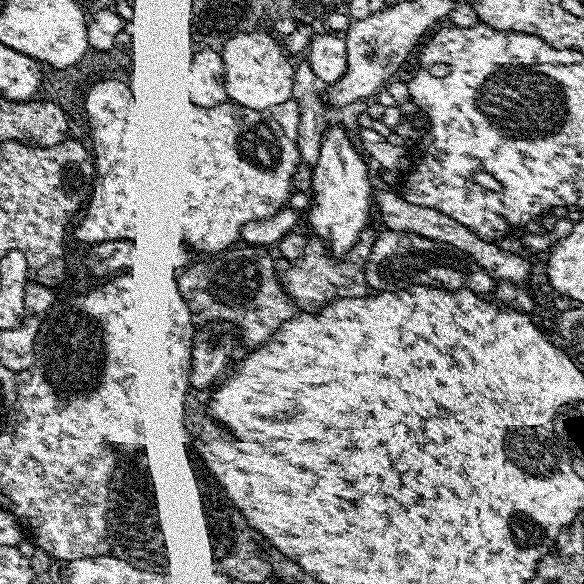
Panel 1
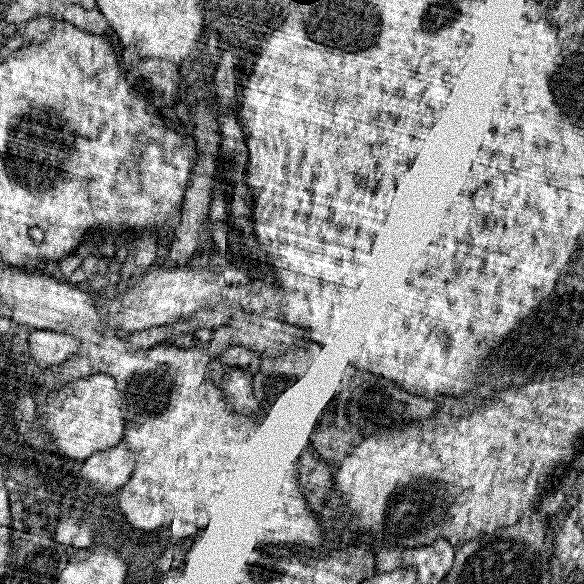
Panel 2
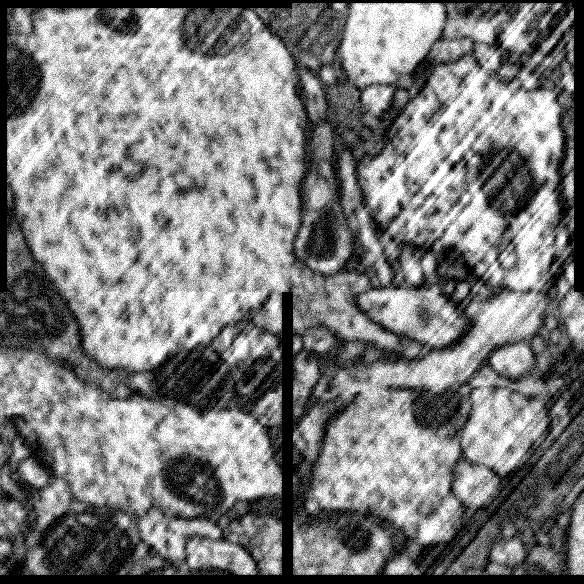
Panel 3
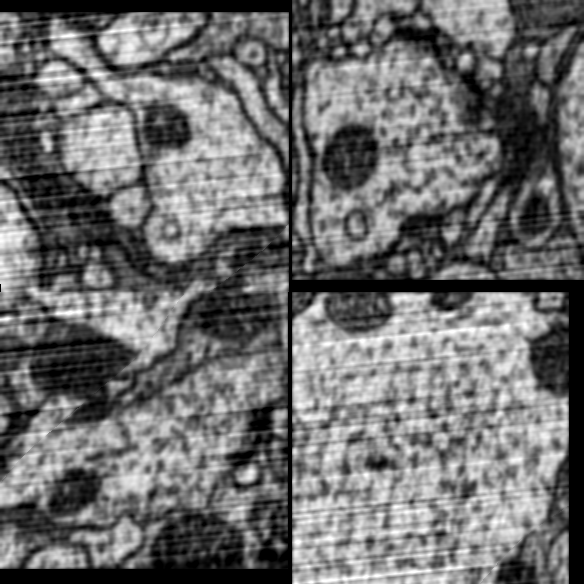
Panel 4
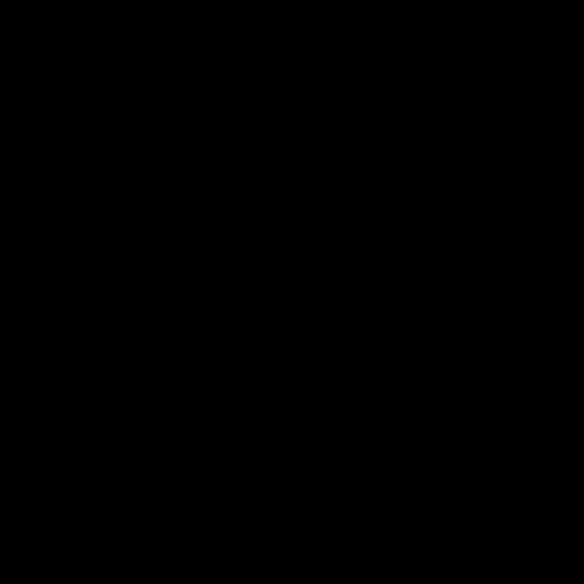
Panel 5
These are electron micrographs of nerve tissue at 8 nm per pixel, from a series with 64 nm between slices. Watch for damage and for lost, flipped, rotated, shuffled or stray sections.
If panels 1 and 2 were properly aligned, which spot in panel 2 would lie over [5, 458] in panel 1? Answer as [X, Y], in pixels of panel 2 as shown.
[521, 482]

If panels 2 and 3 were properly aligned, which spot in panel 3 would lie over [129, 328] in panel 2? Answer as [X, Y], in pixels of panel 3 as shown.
[430, 340]

